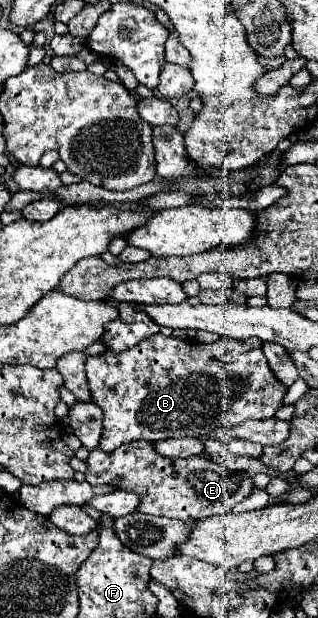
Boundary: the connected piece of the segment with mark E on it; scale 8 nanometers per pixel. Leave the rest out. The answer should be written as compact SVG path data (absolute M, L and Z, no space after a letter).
M135 441L121 445L115 453L91 451L87 459L85 479L91 485L111 483L125 491L135 491L143 497L137 511L149 515L165 515L171 519L207 519L215 515L231 513L231 509L243 501L255 487L251 473L247 471L227 471L215 461L203 457L189 459L167 459L159 457L149 441Z

